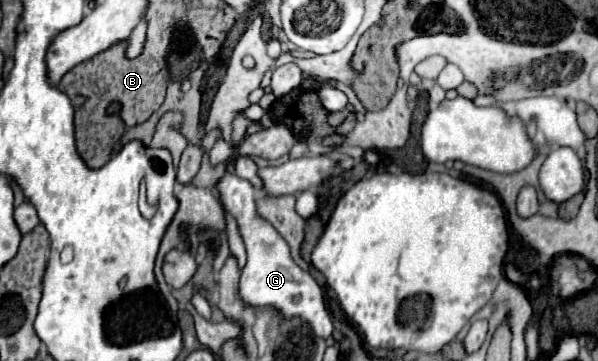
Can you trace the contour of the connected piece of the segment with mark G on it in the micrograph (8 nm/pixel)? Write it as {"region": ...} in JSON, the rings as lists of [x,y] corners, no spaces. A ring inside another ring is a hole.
{"region":[[[226,172],[218,180],[218,194],[220,194],[222,206],[226,206],[226,210],[236,218],[240,236],[242,236],[242,240],[246,244],[246,252],[248,252],[248,262],[240,276],[242,302],[250,308],[270,306],[270,308],[278,310],[284,320],[300,318],[306,324],[310,324],[310,328],[316,336],[326,340],[332,334],[332,320],[324,306],[324,290],[316,284],[316,280],[308,272],[300,270],[294,264],[288,244],[274,230],[274,226],[270,226],[266,220],[262,220],[256,214],[252,184],[248,180],[240,180],[232,172]]]}

